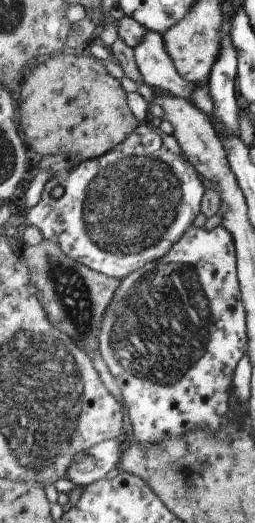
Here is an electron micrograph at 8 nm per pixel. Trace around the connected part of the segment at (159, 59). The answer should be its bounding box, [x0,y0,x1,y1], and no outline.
[134,32,200,101]

